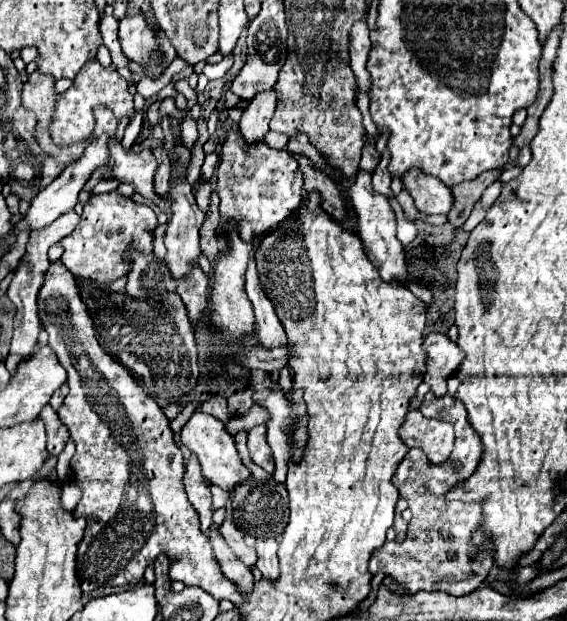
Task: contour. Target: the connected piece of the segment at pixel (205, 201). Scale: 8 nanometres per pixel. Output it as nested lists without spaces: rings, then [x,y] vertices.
[[[203,183],[203,185],[197,189],[197,193],[195,193],[197,205],[201,207],[203,213],[207,213],[207,207],[209,207],[209,195],[211,195],[211,183]]]

